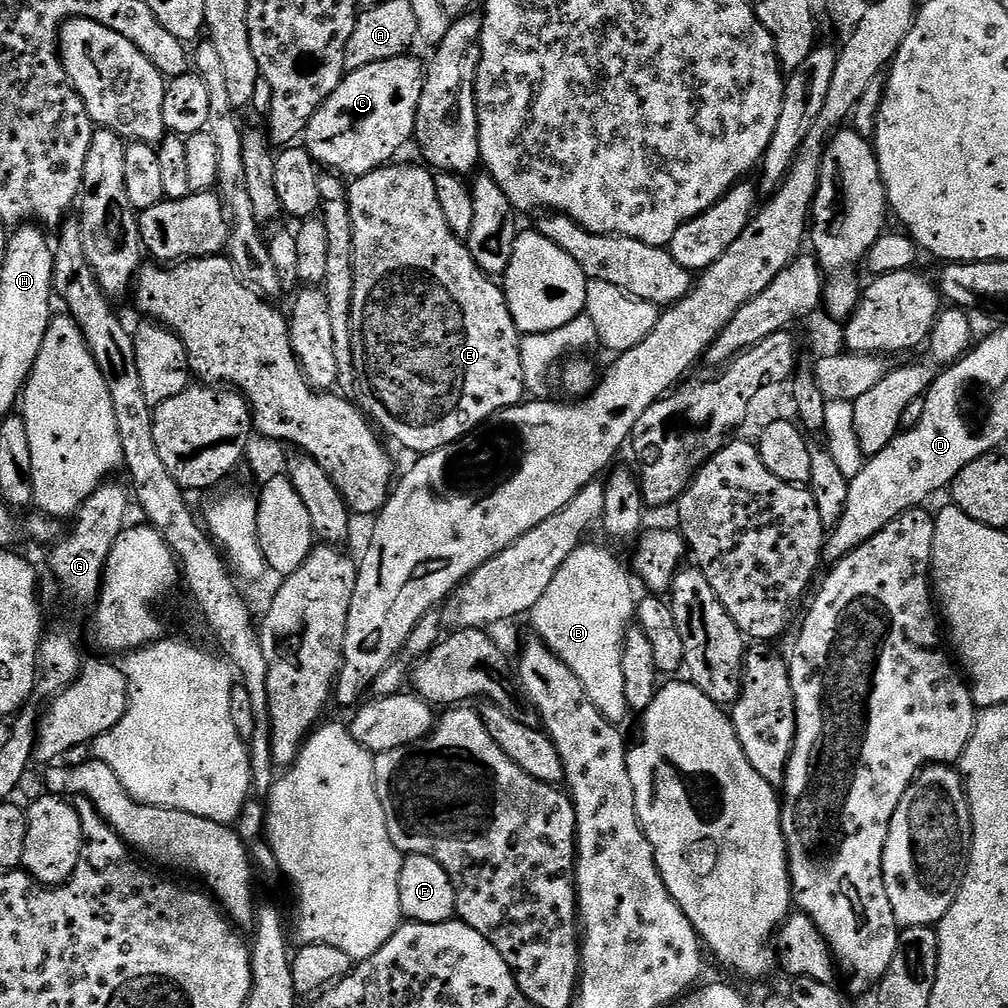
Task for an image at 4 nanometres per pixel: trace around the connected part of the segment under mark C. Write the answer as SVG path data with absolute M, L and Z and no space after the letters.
M405 54L348 72L338 90L334 90L334 94L330 94L330 98L326 98L326 102L316 111L314 118L310 118L302 137L303 147L307 148L317 164L344 178L365 176L395 161L400 148L406 147L408 140L410 144L416 135L416 115L423 94L425 69L425 65L420 65L412 54Z

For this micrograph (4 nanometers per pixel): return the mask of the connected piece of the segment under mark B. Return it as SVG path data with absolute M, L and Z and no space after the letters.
M581 543L558 566L554 582L546 586L546 594L532 607L530 619L544 644L578 674L590 702L611 724L620 726L630 716L622 660L628 619L637 615L638 595L632 589L633 577L625 561L623 564L608 548L588 543Z

